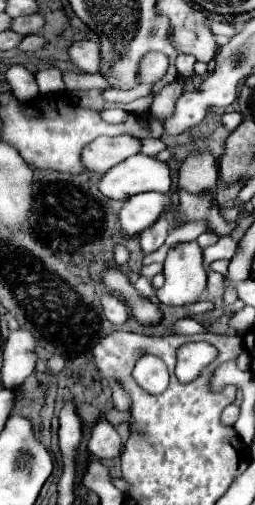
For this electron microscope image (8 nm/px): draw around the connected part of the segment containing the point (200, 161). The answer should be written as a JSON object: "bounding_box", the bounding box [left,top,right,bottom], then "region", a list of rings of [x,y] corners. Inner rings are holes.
{"bounding_box":[179,153,217,195],"region":[[[193,153],[185,159],[179,173],[179,191],[191,195],[211,195],[217,191],[217,167],[209,153]]]}

